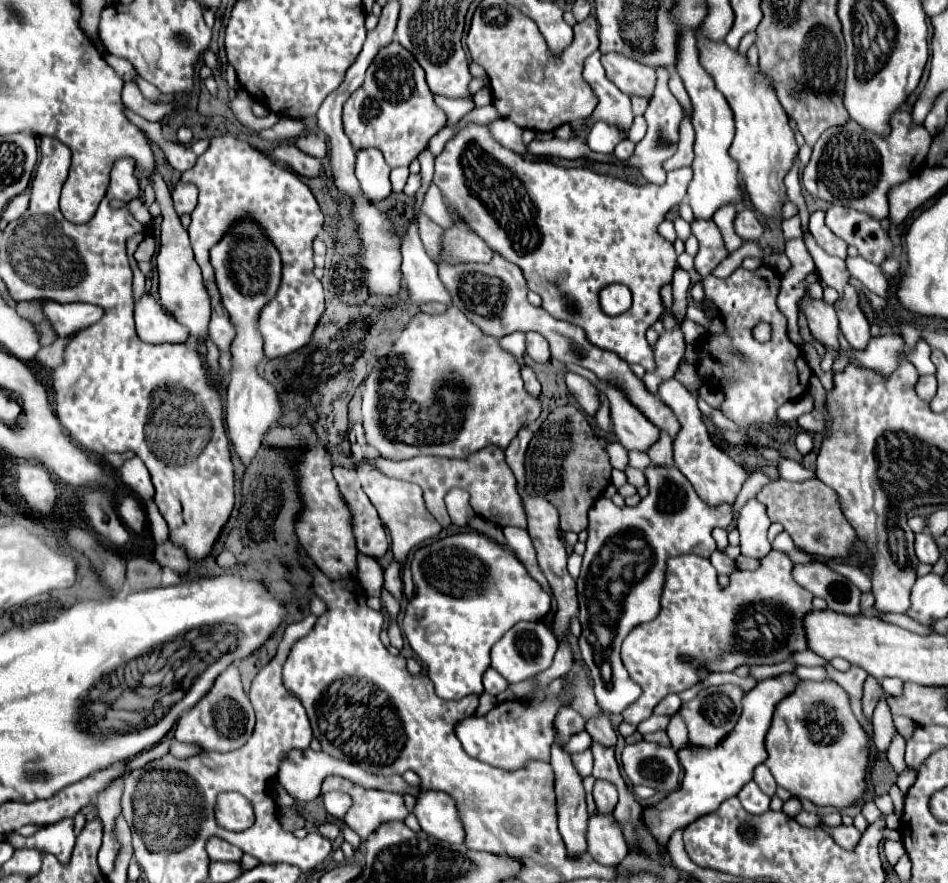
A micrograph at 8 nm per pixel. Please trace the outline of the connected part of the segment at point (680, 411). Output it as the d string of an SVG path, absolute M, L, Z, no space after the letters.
M667 379L667 381L663 381L663 403L675 413L679 427L681 427L677 433L677 439L673 441L677 469L691 481L697 495L701 499L705 499L709 505L735 501L737 493L741 491L741 485L749 477L749 473L709 439L709 433L701 419L701 411L697 409L697 399L679 381Z

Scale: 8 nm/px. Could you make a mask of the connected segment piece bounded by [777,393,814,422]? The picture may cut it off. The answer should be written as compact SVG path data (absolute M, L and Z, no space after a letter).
M812 393L794 401L789 401L777 411L780 422L790 422L797 420L799 416L812 411L814 408L814 399Z

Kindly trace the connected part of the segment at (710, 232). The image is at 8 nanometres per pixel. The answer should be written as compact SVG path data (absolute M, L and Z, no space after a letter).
M695 219L691 223L691 233L699 239L699 253L695 255L695 269L701 277L713 273L713 269L729 257L729 251L723 243L719 227L709 219Z

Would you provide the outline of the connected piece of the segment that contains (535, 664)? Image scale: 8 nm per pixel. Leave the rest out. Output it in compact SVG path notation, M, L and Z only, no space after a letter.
M521 621L517 625L513 625L491 649L491 667L497 669L509 683L519 683L525 679L535 677L537 673L545 671L551 661L553 655L557 651L557 645L553 645L553 635L551 631L541 623L529 623L529 621Z

